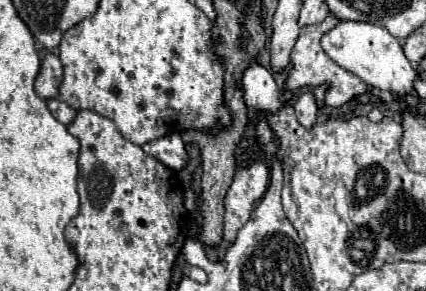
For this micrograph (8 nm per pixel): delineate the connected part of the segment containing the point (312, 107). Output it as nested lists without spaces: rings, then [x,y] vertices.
[[[305,91],[297,97],[295,101],[295,115],[297,115],[297,121],[303,125],[303,127],[311,127],[315,123],[315,117],[317,117],[317,103],[315,103],[315,95],[311,91]]]

